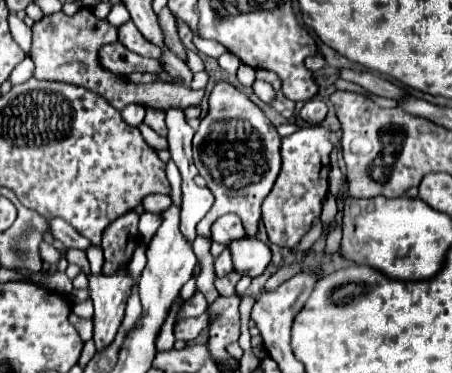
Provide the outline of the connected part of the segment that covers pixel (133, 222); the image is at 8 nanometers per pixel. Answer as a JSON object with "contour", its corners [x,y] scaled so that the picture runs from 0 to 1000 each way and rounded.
{"contour":[[[288,566],[235,609],[226,635],[230,737],[261,732],[292,694],[296,668],[310,657],[305,582],[310,576],[301,566]]]}

